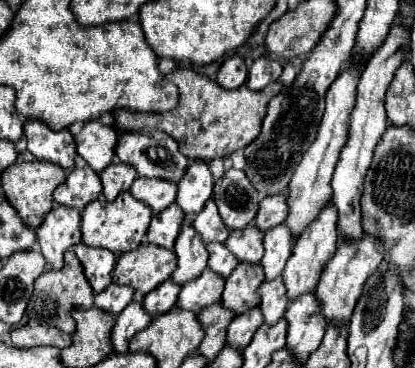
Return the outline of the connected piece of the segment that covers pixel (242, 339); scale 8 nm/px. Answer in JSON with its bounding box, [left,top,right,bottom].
[226,307,262,351]

